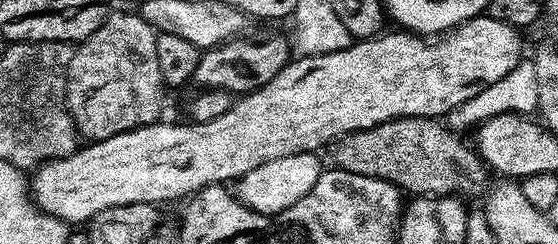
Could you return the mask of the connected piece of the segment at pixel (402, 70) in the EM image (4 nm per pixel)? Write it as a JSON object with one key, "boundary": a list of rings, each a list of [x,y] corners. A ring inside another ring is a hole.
{"boundary":[[[490,16],[470,18],[470,20],[461,23],[461,25],[455,27],[453,30],[448,30],[438,36],[431,36],[428,38],[410,32],[395,32],[399,34],[387,33],[388,32],[383,32],[373,38],[352,41],[351,46],[345,48],[341,52],[309,54],[296,57],[294,60],[288,62],[285,68],[281,68],[281,72],[277,72],[277,76],[273,76],[273,80],[269,80],[269,84],[265,84],[261,88],[257,88],[256,90],[244,93],[242,96],[236,97],[231,103],[229,112],[225,112],[225,116],[217,116],[217,120],[191,122],[190,124],[186,124],[187,126],[178,126],[175,122],[160,120],[151,122],[147,126],[142,126],[136,130],[121,132],[117,136],[102,138],[99,142],[88,141],[86,144],[80,145],[79,149],[72,152],[69,156],[58,158],[52,162],[45,162],[42,166],[38,167],[38,169],[30,175],[29,193],[35,205],[38,206],[40,210],[44,210],[49,216],[59,218],[68,224],[74,224],[74,222],[83,222],[83,224],[90,223],[92,218],[95,218],[101,212],[105,212],[105,208],[117,208],[118,206],[137,204],[138,202],[162,204],[162,202],[175,202],[178,198],[187,200],[190,199],[192,194],[195,194],[199,190],[203,190],[207,186],[234,183],[236,180],[246,176],[249,172],[253,172],[253,168],[261,168],[261,164],[265,164],[269,160],[277,160],[281,156],[293,156],[294,154],[322,151],[321,148],[323,145],[324,149],[328,143],[334,139],[340,138],[342,134],[357,132],[358,130],[368,130],[377,124],[388,122],[394,118],[442,119],[444,116],[450,114],[453,108],[465,104],[465,100],[477,96],[477,92],[481,92],[489,84],[497,84],[497,80],[501,80],[501,76],[508,74],[508,72],[524,57],[523,42],[519,39],[520,31],[516,29],[516,27],[505,24],[501,20],[497,20]]]}

